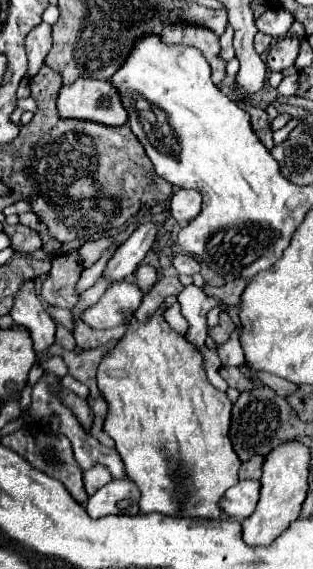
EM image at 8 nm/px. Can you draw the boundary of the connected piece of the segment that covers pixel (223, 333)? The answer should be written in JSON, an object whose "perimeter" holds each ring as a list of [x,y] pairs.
{"perimeter":[[[222,311],[220,313],[220,323],[214,327],[214,329],[210,329],[210,337],[216,341],[216,345],[218,345],[218,341],[222,343],[222,341],[228,341],[228,337],[230,337],[230,333],[234,331],[234,323],[232,323],[232,319],[228,317],[228,313],[226,311]]]}

